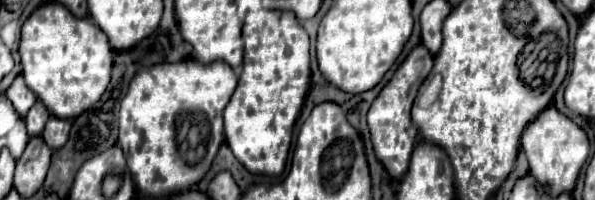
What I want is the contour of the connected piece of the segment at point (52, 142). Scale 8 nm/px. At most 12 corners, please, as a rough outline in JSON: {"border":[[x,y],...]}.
{"border":[[51,115],[43,139],[51,149],[65,145],[69,119]]}

